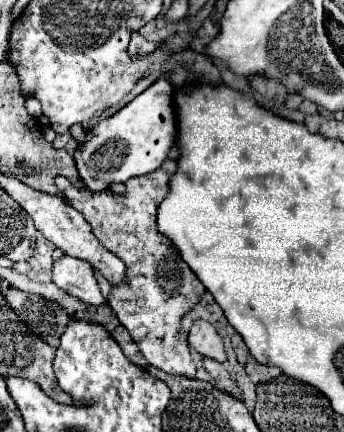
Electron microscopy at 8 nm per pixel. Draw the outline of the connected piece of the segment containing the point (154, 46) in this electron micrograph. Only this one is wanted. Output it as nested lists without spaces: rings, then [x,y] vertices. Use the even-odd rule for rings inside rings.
[[[131,33],[131,43],[129,43],[129,57],[135,59],[135,57],[145,57],[145,55],[151,55],[155,53],[159,47],[163,47],[163,43],[151,43],[147,39],[143,39],[139,33]]]

